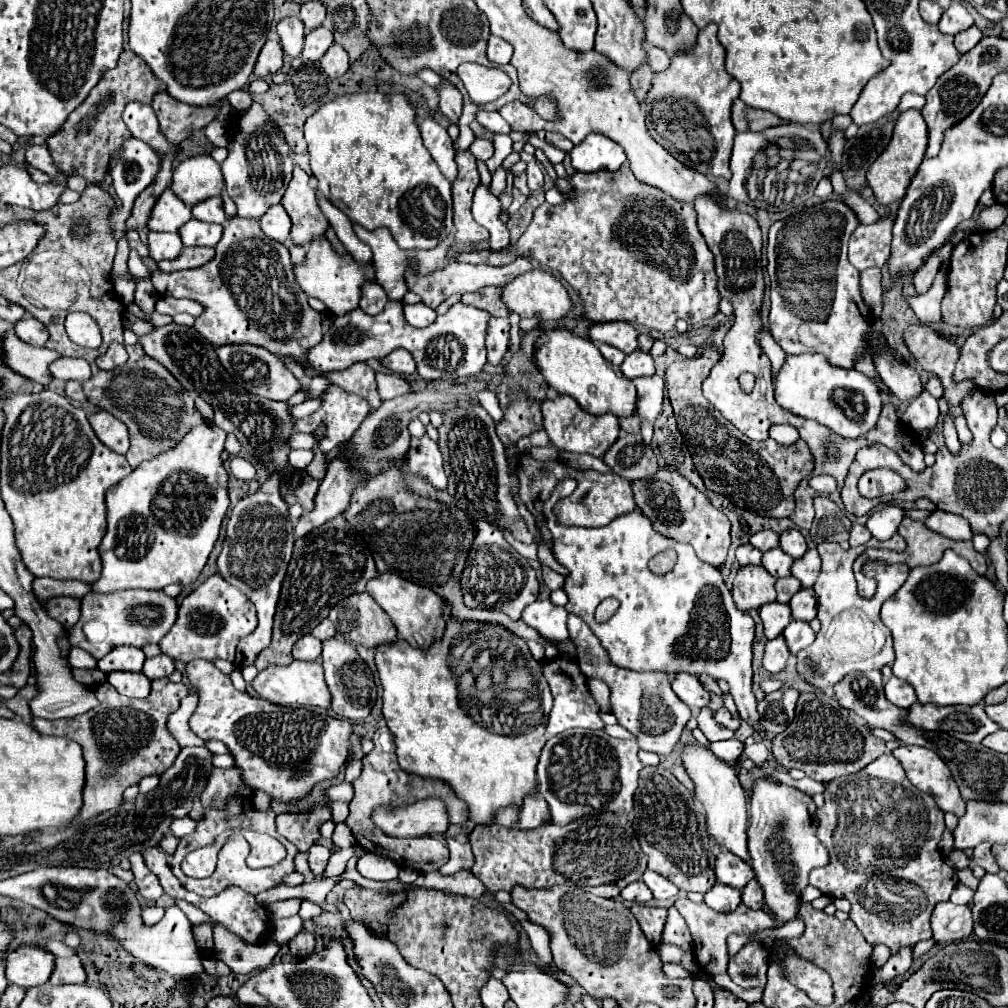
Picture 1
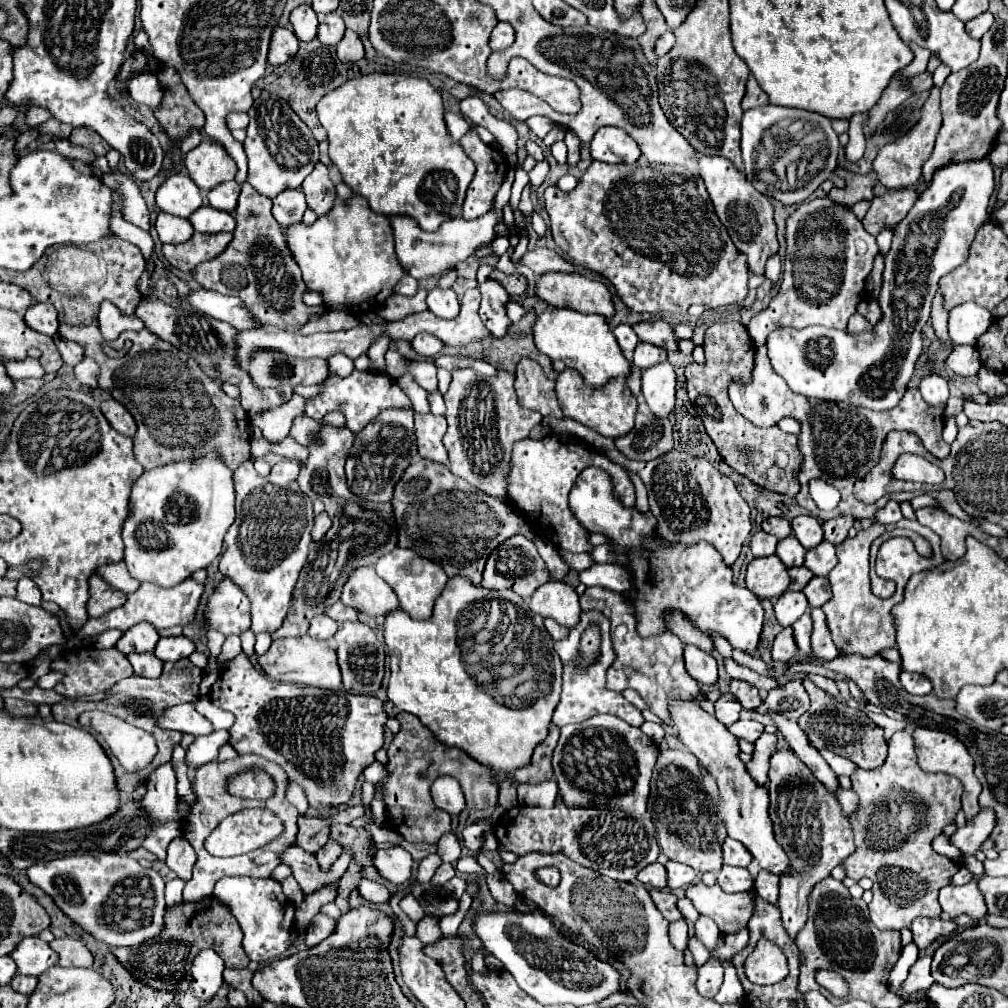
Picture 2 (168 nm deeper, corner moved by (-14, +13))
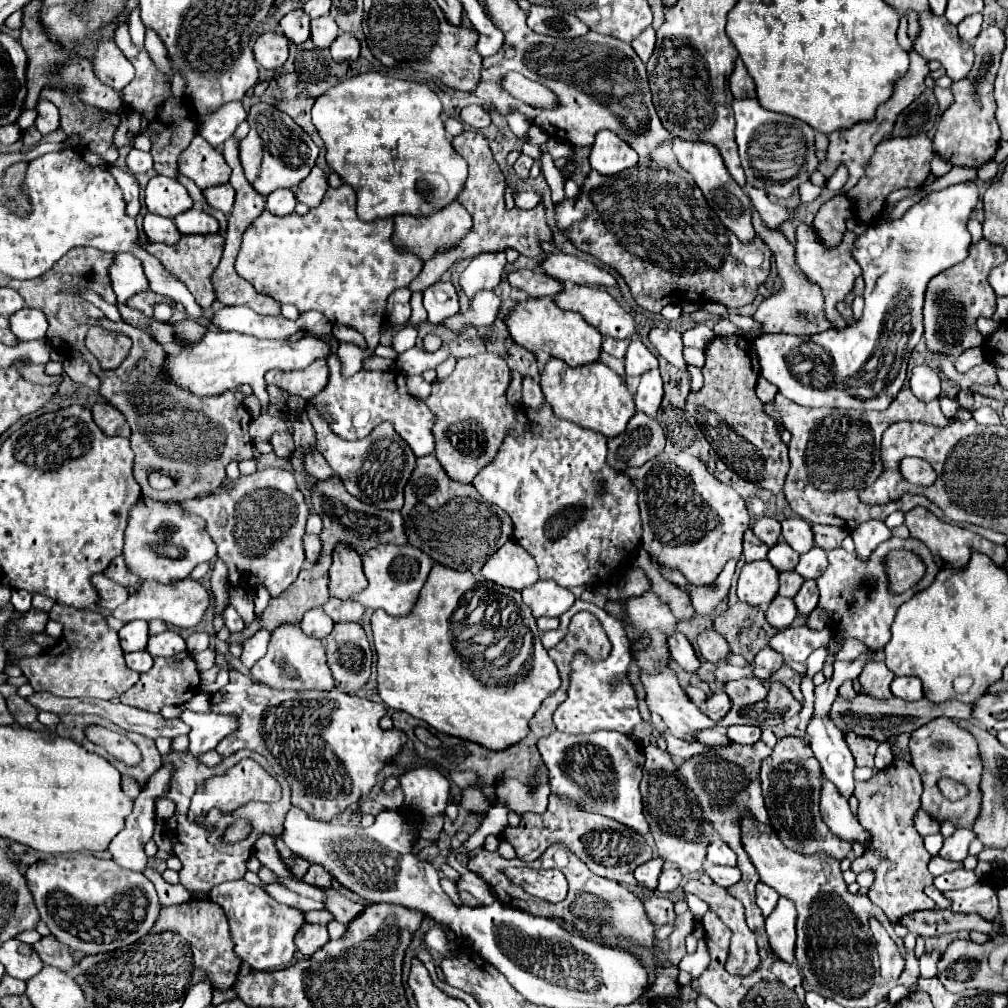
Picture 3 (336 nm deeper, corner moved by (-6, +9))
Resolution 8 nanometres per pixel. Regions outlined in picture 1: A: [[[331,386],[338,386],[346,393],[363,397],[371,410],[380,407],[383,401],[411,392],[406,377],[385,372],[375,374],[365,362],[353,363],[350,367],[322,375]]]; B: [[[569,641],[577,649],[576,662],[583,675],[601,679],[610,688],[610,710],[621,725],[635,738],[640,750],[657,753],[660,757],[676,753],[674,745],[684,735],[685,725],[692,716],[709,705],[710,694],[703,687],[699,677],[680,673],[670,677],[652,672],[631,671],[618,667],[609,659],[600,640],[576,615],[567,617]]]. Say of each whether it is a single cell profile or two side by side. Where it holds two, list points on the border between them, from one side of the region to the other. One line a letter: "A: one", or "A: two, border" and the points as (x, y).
A: two, border (375, 374), (376, 390), (382, 401)
B: two, border (672, 677), (670, 685), (673, 692), (694, 713)

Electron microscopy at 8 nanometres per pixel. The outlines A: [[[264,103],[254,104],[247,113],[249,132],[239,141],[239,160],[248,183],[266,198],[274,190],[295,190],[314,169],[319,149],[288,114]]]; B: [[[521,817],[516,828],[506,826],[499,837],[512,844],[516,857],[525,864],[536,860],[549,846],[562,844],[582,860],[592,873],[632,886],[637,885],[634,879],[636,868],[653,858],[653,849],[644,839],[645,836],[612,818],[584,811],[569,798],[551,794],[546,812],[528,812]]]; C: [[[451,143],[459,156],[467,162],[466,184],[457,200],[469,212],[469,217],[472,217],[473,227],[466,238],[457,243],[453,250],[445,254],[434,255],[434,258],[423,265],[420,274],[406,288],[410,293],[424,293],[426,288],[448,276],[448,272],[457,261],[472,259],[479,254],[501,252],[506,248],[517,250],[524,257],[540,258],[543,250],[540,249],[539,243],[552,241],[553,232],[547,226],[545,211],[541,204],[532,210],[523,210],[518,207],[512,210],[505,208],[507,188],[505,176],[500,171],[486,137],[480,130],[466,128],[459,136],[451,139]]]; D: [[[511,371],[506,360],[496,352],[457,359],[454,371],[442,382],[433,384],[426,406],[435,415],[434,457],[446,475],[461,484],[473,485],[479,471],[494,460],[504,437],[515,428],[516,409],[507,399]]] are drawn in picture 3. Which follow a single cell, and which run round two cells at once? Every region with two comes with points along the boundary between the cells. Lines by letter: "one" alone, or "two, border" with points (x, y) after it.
A: one
B: one
C: one
D: one

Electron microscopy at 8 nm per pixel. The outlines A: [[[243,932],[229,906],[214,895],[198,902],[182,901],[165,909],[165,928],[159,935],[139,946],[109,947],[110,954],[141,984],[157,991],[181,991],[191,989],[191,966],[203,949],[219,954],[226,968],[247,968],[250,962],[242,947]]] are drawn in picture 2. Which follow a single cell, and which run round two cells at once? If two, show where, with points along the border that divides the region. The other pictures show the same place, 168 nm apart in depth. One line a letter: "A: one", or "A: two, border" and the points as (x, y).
A: one

